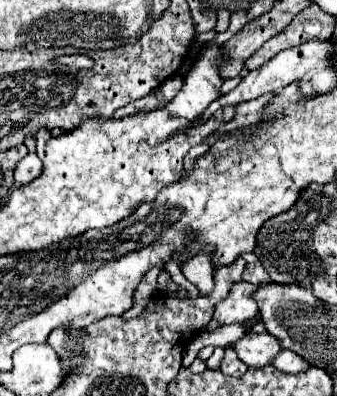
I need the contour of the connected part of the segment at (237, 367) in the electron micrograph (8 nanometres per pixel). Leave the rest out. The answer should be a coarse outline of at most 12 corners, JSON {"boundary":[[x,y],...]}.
{"boundary":[[225,347],[221,371],[241,377],[247,365],[239,361],[235,349]]}

